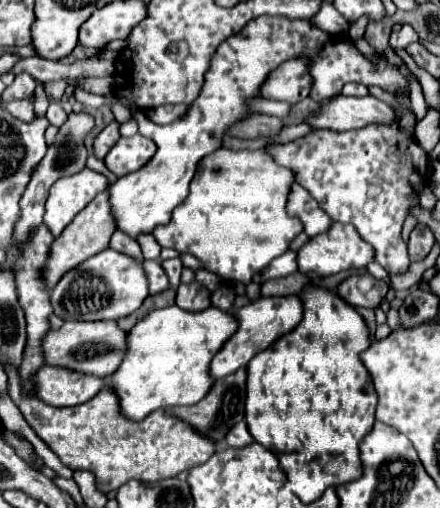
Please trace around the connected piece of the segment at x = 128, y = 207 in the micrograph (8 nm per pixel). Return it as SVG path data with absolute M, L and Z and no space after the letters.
M256 17L254 21L246 23L242 33L228 37L216 49L202 93L182 119L170 125L156 125L144 115L136 117L140 133L152 139L158 145L158 151L142 169L124 175L114 185L110 185L108 193L116 229L122 229L122 233L128 233L136 239L138 235L152 233L158 225L166 225L170 221L172 209L186 199L188 183L194 177L198 161L220 147L220 139L226 127L248 117L244 101L248 97L258 97L260 85L270 71L274 71L284 61L298 59L300 55L308 61L312 77L310 97L316 103L338 95L346 83L362 83L366 87L376 85L390 93L410 93L408 77L400 73L398 65L388 63L384 55L378 57L378 63L370 61L350 39L330 35L308 19L290 21L288 17Z

